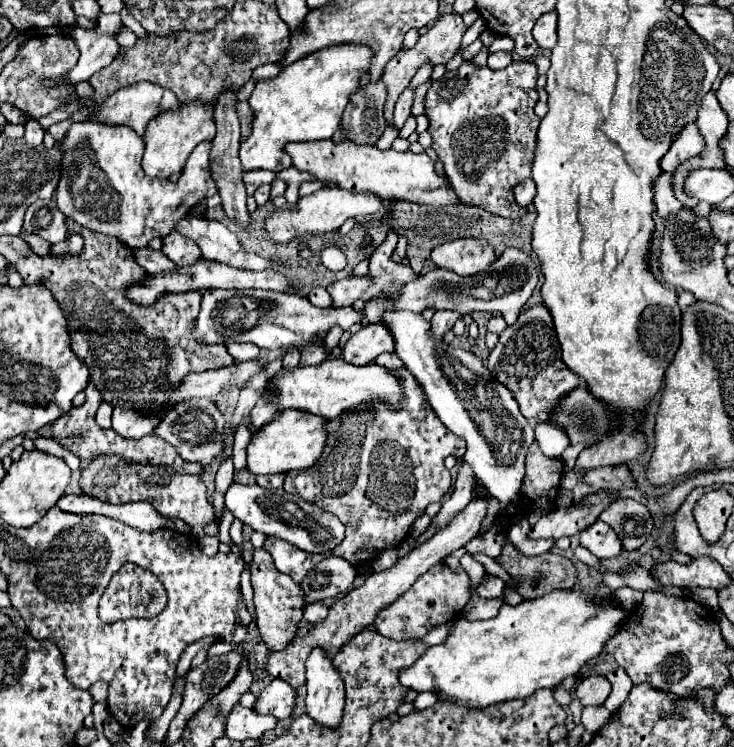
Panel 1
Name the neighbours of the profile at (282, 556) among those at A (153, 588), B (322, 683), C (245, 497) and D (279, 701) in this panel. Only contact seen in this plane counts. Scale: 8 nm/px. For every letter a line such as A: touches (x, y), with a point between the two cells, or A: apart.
A: apart
B: apart
C: touches (296, 547)
D: apart

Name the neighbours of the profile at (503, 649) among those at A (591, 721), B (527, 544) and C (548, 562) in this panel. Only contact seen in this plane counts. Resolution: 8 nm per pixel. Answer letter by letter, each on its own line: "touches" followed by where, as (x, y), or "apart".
A: apart
B: apart
C: touches (548, 592)

